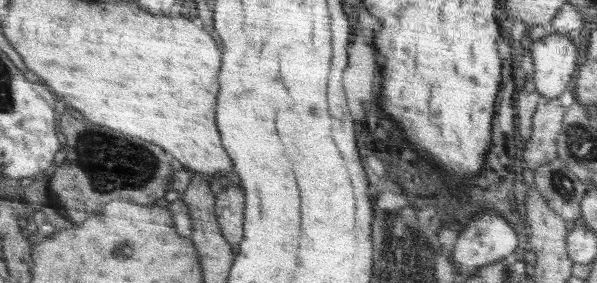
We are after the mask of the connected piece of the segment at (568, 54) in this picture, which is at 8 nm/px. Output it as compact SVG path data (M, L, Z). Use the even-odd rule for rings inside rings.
M551 32L533 42L530 50L533 57L532 80L541 98L553 100L559 97L567 83L573 81L573 71L577 67L575 45L567 33Z

